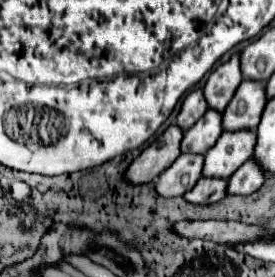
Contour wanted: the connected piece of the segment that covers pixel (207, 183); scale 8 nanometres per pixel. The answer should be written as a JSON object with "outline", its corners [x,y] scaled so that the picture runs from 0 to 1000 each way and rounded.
{"outline":[[[735,635],[713,657],[713,671],[669,700],[669,715],[705,736],[771,736],[800,722],[807,708],[822,708],[822,671],[829,671],[829,650]]]}

